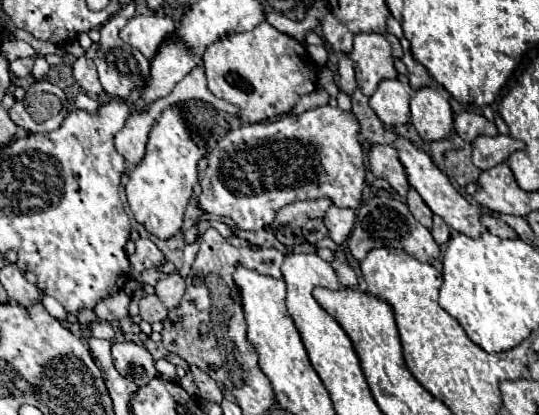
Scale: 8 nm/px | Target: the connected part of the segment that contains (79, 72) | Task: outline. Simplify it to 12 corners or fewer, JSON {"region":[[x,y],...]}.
{"region":[[87,57],[73,63],[73,77],[89,95],[101,95],[95,63]]}

